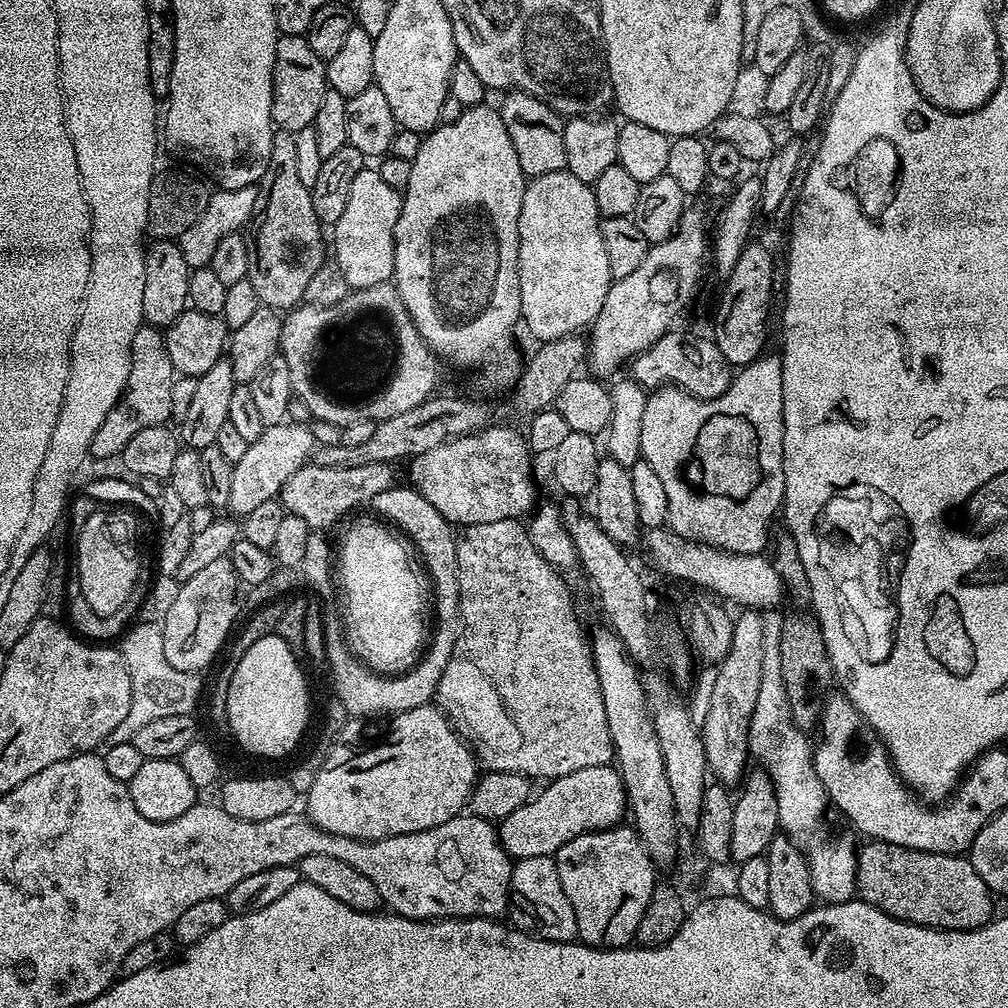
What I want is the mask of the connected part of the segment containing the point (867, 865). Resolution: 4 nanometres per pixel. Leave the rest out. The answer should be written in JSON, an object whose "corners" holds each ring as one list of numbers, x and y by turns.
{"corners":[[868,840,864,845,859,845,856,853,856,890,859,899,882,910,887,916,927,928,974,930,981,928,994,916,994,894,988,889,986,882,982,882,978,870,974,870,971,859,960,854,951,856,941,852,923,852,885,840]]}

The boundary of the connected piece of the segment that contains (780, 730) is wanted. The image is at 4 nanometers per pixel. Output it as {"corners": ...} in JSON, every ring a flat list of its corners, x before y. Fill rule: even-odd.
{"corners":[[776,610,762,615,762,686,758,686,758,702,752,715,748,735,748,751,753,761,768,764,773,792,776,793,780,828,789,837,800,838,803,832,812,832,829,807,828,795,814,770,813,745,803,731,792,721,790,702,786,698,786,686,782,686,782,657,778,654,778,642,782,639,784,616]]}

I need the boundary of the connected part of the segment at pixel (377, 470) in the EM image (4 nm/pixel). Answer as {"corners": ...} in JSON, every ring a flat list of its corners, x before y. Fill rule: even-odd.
{"corners":[[309,462,287,479,278,497,291,516,305,519,309,529,326,530,342,516,358,506,371,503,377,494,382,494,395,485,395,469,384,463,356,467,324,467]]}

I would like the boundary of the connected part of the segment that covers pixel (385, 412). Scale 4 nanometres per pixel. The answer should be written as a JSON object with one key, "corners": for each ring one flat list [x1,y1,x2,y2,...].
{"corners":[[395,283,379,284,378,286,368,286,366,288,357,288,349,291,344,299,344,312,352,312,352,308,384,308,392,320,396,320,396,332,400,332,400,372,396,372,396,380,392,380,392,388,376,400,376,404,368,404,364,412,356,412,356,408,336,408,336,404,328,404,324,396,316,396,308,384,304,384,304,360,300,360,300,352,308,352,312,348,312,340,316,340,316,332,320,332,320,324,328,320,328,316,336,316,336,312,316,312,319,303,304,302,291,309,283,317,280,325,280,347,279,355,284,356,286,365,290,368,290,378,292,379,292,391,295,399,305,404,308,415,312,420,321,420,322,422,332,423,338,428,354,426,354,422,359,420,382,421,386,418,394,418,394,414,403,414,405,410,414,410,429,396,437,391,440,384,440,364,435,352,424,343,422,334,414,326,406,306,402,306,402,298,398,294]]}

